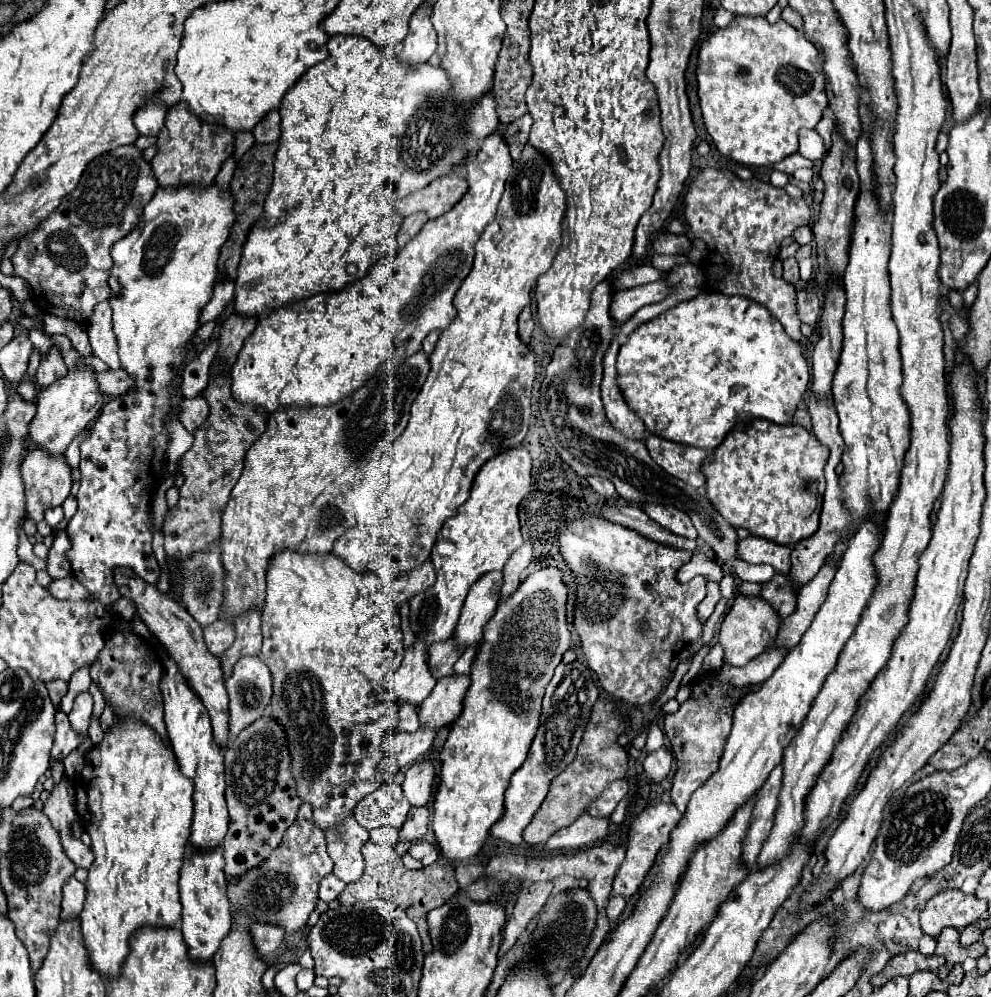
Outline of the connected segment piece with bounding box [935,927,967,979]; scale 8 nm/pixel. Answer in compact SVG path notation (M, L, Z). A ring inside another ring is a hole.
M947 927L937 937L937 949L935 955L943 955L947 963L939 969L939 977L945 979L955 963L963 963L967 959L967 949L959 943L959 931L953 927Z

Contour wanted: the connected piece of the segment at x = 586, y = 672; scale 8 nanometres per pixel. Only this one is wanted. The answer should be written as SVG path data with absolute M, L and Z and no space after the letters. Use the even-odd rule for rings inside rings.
M559 663L555 669L553 679L547 685L543 707L541 707L541 723L537 727L535 739L531 743L527 761L513 773L509 781L509 789L505 791L505 811L503 817L491 827L491 835L497 839L503 839L511 845L521 845L521 833L531 823L533 815L541 807L543 799L547 797L549 783L553 777L557 777L575 757L577 745L585 731L585 721L589 721L591 707L595 705L599 697L597 685L595 685L595 673L579 663Z

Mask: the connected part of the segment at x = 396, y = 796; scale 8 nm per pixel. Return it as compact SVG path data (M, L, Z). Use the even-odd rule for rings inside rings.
M383 783L377 791L369 793L357 803L353 815L357 817L359 825L363 825L369 831L377 827L401 829L409 809L411 805L409 801L405 801L401 785Z

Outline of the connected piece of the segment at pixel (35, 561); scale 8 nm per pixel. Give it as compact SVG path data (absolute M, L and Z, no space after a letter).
M22 528L19 534L17 554L20 557L21 562L31 565L36 571L46 570L46 560L40 559L34 555L33 544L29 542L27 535Z

